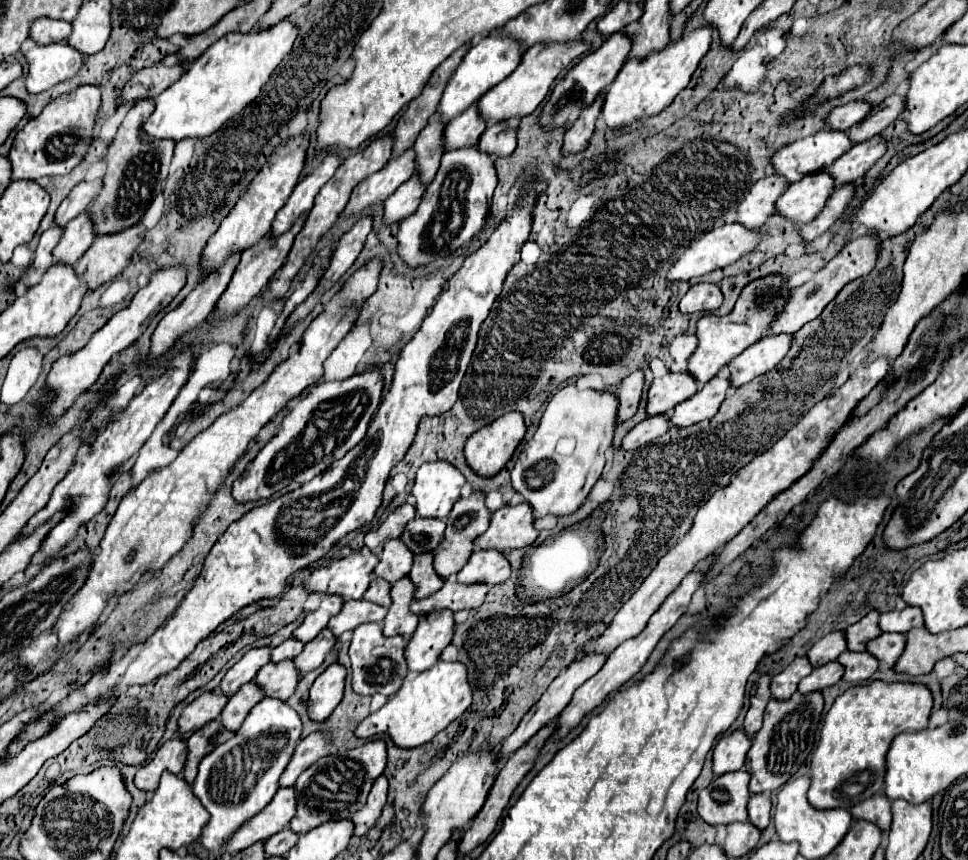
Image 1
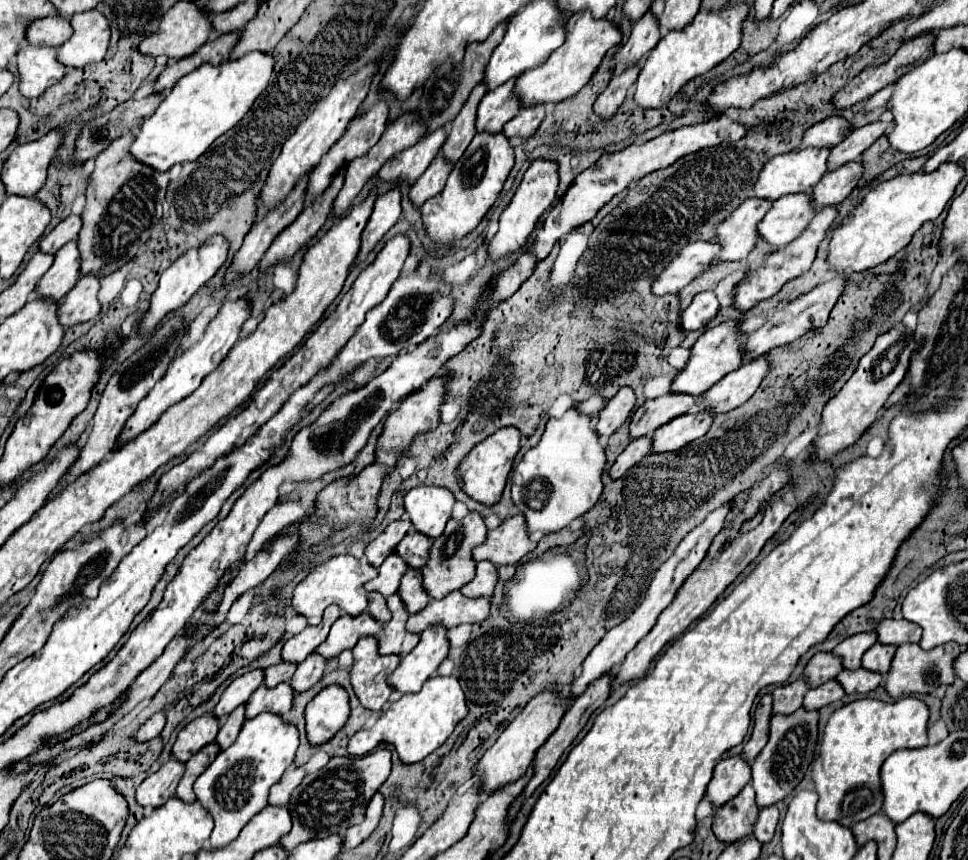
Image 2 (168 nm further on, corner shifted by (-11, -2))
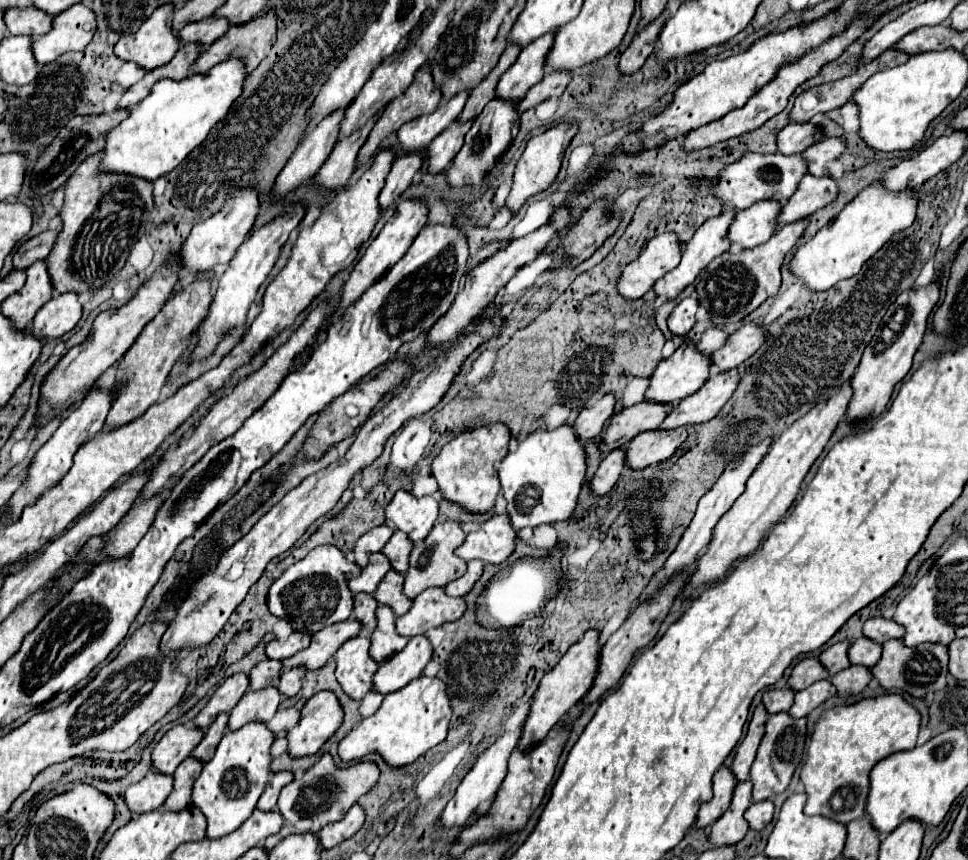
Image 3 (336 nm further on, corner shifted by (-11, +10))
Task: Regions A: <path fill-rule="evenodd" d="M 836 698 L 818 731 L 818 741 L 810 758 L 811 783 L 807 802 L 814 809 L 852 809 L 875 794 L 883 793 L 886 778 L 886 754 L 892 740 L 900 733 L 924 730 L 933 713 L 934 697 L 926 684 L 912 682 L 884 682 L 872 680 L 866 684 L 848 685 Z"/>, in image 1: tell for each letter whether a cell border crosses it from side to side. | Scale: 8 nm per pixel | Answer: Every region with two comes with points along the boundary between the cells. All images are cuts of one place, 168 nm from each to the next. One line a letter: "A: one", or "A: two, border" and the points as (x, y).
A: one

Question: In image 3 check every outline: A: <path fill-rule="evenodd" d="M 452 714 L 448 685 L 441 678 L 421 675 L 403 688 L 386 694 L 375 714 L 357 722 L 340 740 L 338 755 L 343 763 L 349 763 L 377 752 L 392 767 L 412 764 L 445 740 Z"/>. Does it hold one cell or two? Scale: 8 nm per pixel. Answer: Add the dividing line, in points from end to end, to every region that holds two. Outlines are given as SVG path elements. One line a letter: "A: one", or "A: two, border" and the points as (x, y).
A: one

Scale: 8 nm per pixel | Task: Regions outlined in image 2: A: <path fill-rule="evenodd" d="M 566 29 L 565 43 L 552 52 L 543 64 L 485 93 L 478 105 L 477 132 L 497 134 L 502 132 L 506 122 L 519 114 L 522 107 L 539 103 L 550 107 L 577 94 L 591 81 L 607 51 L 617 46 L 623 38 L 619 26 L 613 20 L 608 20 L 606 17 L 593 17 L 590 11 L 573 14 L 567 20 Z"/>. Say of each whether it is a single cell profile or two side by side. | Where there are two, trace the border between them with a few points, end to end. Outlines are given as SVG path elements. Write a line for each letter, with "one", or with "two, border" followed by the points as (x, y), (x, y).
A: two, border (518, 77), (514, 83), (513, 92), (524, 105)

